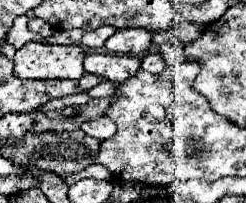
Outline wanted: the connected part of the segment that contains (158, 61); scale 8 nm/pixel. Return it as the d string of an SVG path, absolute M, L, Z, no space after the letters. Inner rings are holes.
M150 53L150 55L144 55L142 57L142 69L148 71L148 73L154 73L158 75L160 71L164 71L164 59L160 53Z

